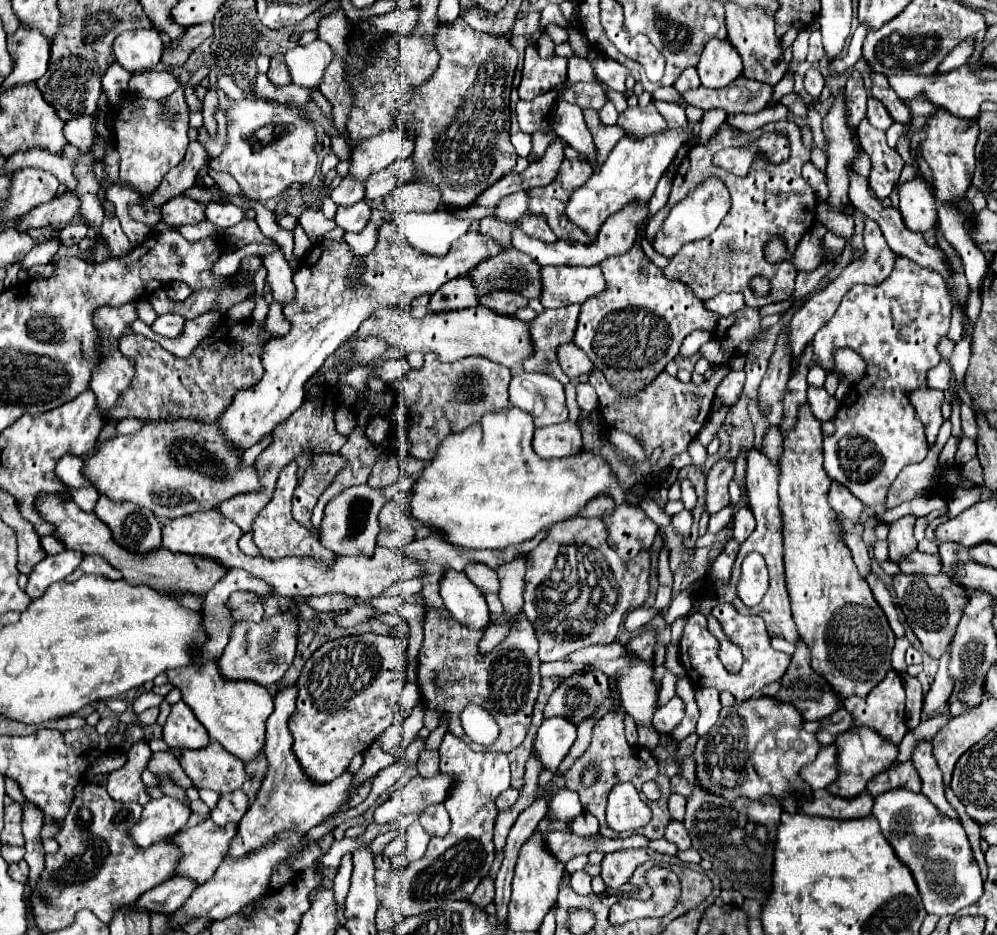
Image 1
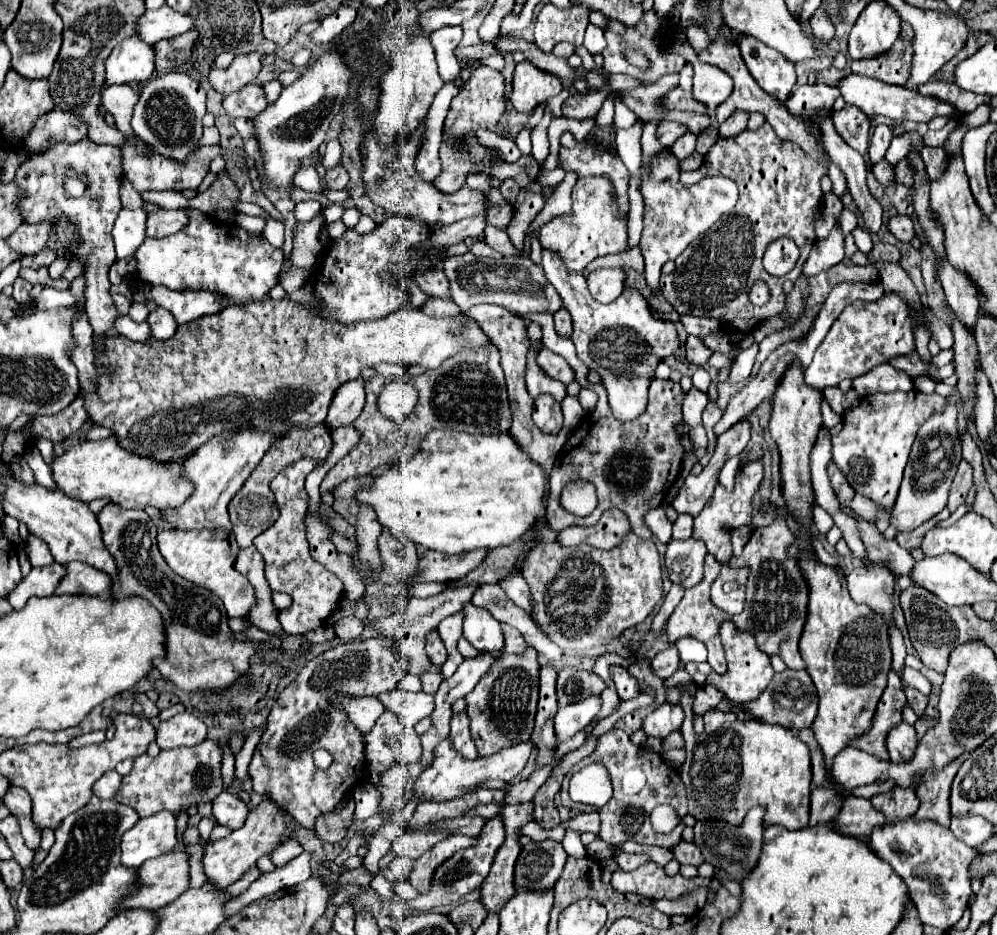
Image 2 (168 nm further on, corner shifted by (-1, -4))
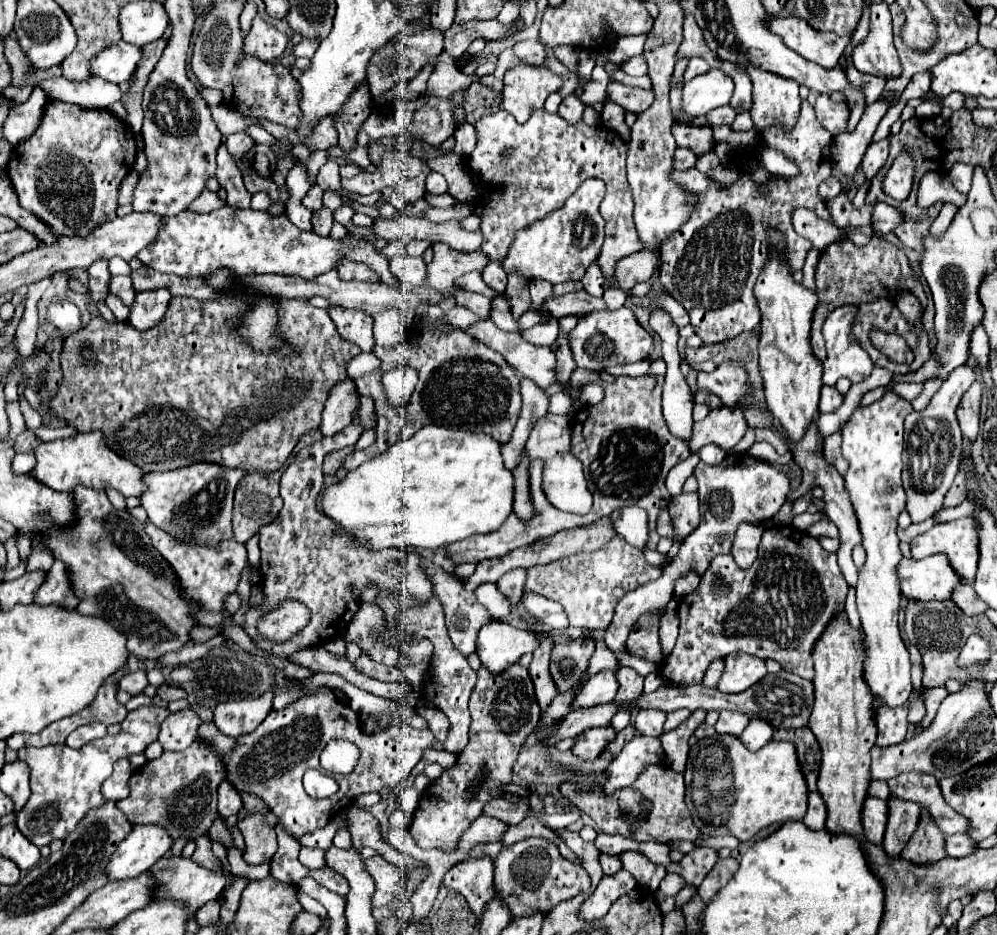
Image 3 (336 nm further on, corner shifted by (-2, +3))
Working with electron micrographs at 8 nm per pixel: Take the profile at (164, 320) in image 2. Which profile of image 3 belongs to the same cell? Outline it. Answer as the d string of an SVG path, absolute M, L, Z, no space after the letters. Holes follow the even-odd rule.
M165 289L135 293L135 301L129 307L129 323L133 319L133 327L139 331L155 327L163 319L169 301L171 301L171 293Z

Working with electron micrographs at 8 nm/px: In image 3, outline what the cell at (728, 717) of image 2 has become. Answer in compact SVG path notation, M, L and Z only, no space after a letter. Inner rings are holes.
M721 711L719 715L719 721L715 723L715 729L717 733L729 733L729 735L739 735L747 723L749 723L749 715L745 713L737 713L737 711Z

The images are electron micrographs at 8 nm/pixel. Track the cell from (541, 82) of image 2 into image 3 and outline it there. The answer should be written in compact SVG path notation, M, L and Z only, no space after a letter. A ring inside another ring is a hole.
M517 65L505 73L501 109L509 111L517 123L525 123L535 109L541 109L545 99L561 89L561 77L549 67Z

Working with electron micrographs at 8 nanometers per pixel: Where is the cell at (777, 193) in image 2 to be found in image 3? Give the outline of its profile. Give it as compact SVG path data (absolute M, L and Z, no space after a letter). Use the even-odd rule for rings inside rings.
M803 101L799 119L797 119L797 125L793 131L785 131L783 127L771 127L759 135L761 135L763 143L783 151L791 161L795 161L801 167L801 173L793 179L775 179L765 185L757 185L749 179L749 171L745 167L739 173L739 181L735 185L731 185L729 189L717 187L713 181L707 179L707 175L703 175L697 169L691 169L685 173L683 171L671 173L673 181L677 181L681 187L685 187L685 191L697 195L697 211L693 211L693 215L685 221L685 225L681 225L669 239L665 239L665 243L661 243L659 253L661 253L663 265L661 265L659 281L661 281L663 289L669 291L669 295L687 309L687 313L691 317L691 327L693 327L695 335L701 337L703 345L715 345L715 343L733 339L739 333L753 331L759 325L761 313L757 307L757 299L753 297L753 287L755 287L757 275L763 269L765 259L769 257L767 227L779 229L787 237L785 257L787 257L791 269L797 271L805 263L805 257L811 249L811 241L795 233L793 223L791 223L793 211L797 207L805 207L805 209L817 213L819 219L831 221L827 205L817 197L817 187L819 187L819 183L823 183L831 175L831 159L829 157L831 157L833 135L829 131L825 131L825 127L817 121L813 107L807 101Z

